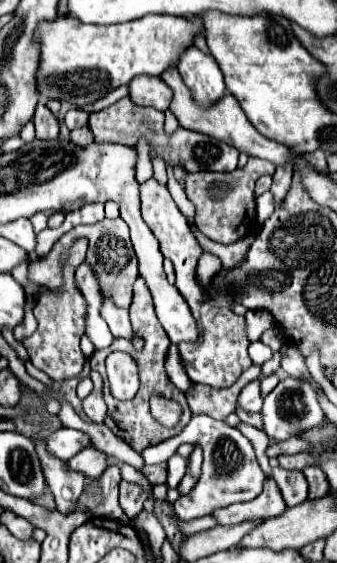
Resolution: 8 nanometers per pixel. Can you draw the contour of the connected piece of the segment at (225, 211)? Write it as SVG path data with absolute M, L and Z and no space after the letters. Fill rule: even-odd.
M250 157L246 167L234 169L230 173L188 173L186 175L186 195L196 205L196 227L216 243L236 243L246 237L256 225L256 201L254 201L254 183L264 173L274 173L274 165L264 159Z

